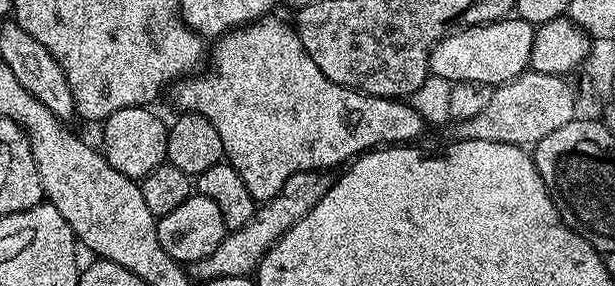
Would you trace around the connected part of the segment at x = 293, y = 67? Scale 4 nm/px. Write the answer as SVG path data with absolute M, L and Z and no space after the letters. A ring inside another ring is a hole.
M275 16L258 17L256 21L251 21L248 25L241 25L238 29L230 29L229 32L224 33L222 37L214 42L215 50L212 53L210 50L209 65L211 61L211 69L204 68L194 75L188 75L174 82L169 89L171 101L177 107L176 110L185 113L196 113L205 119L209 119L209 123L213 123L217 135L221 135L221 147L223 148L226 164L235 168L237 175L241 175L245 187L249 187L249 195L253 195L256 202L262 203L273 199L281 191L281 187L285 187L285 181L293 175L304 173L310 169L331 171L334 170L334 165L340 164L339 166L342 166L344 163L350 162L372 149L403 147L408 143L415 143L415 140L422 135L423 129L425 129L424 119L411 103L394 97L369 97L366 93L358 93L333 83L323 74L321 67L317 67L317 63L313 63L313 59L309 59L309 51L305 51L305 47L301 47L301 39L297 35L294 24L287 22L286 25L281 18Z

